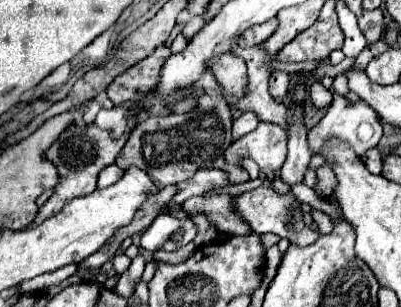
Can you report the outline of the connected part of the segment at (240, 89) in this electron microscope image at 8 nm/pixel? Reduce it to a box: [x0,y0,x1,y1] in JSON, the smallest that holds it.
[209,55,247,97]

